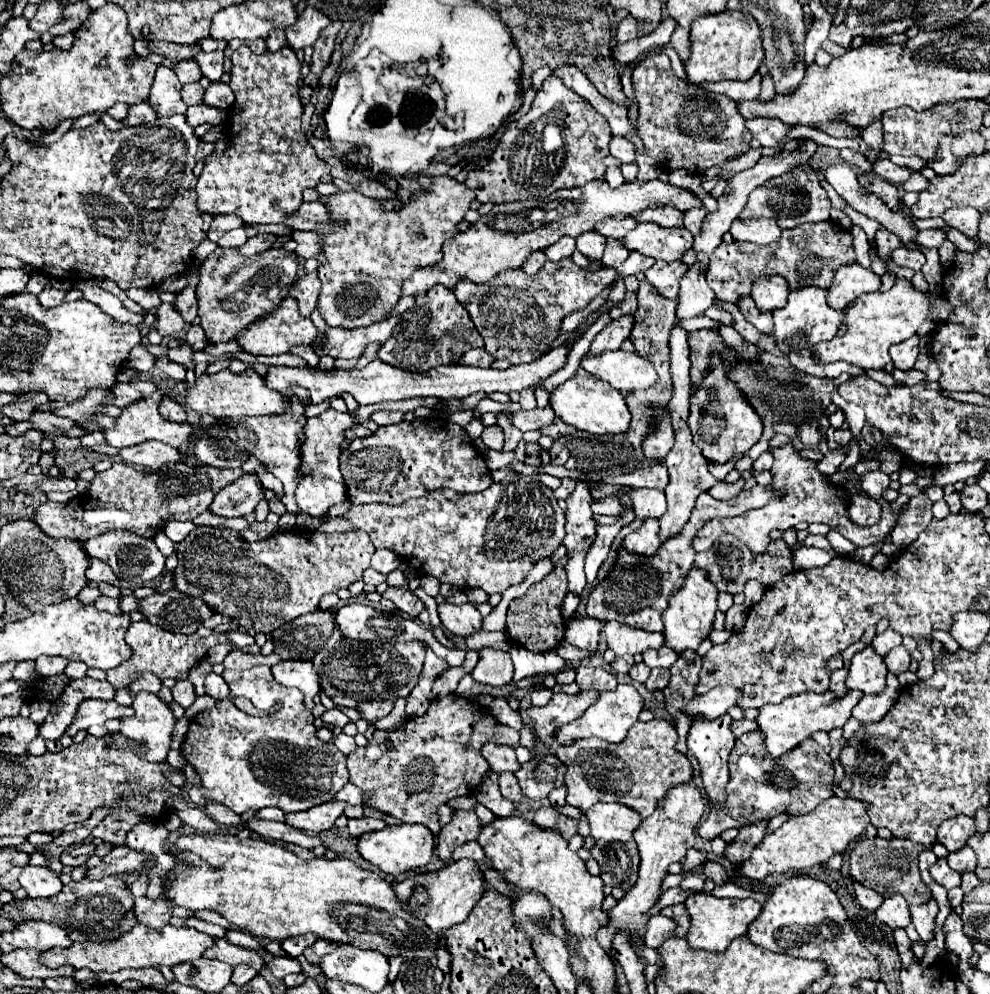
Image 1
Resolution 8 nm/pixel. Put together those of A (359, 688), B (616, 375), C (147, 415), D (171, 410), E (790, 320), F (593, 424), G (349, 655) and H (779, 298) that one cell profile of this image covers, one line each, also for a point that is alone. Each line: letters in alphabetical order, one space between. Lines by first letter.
A G
B
C
D
E
F
H

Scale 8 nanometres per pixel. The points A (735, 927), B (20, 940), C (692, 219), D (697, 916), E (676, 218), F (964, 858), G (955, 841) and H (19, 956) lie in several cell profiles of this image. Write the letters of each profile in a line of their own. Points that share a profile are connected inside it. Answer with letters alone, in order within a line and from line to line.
A D
B
C
E
F
G
H

